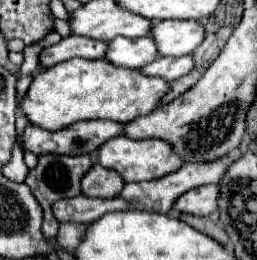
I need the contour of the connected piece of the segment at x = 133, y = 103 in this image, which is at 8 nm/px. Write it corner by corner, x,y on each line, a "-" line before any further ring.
69,59
37,73
23,101
19,103
19,109
29,123
39,125
47,131
59,131
83,119
111,119
129,123
139,115
147,115
149,111
159,107
159,101
167,93
167,89
167,81
159,77
139,75
137,69
113,67
105,59

